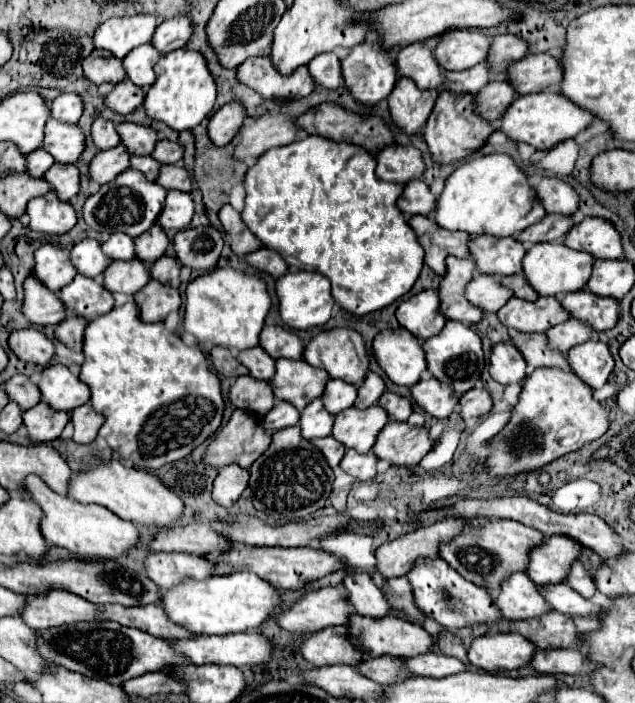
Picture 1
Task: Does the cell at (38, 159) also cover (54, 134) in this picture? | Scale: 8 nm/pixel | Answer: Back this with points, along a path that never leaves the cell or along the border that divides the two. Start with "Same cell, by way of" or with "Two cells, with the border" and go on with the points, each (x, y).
Two cells, with the border (42, 147), (47, 152), (49, 152), (51, 156), (53, 156), (55, 162)

